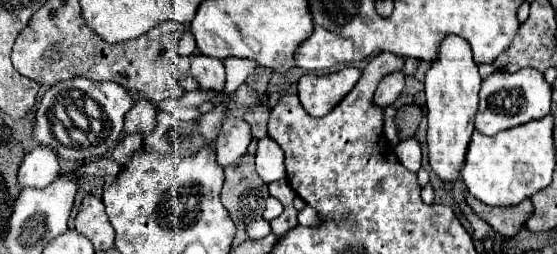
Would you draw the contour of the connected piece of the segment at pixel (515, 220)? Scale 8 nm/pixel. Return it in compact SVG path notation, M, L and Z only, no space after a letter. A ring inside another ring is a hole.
M472 195L466 197L468 205L476 211L476 215L480 219L484 219L486 223L490 223L494 227L494 231L498 231L504 237L514 237L528 221L528 217L532 215L534 207L532 201L526 199L516 207L508 207L508 209L500 209L500 207L488 207L486 203L480 203L478 199L474 199Z

